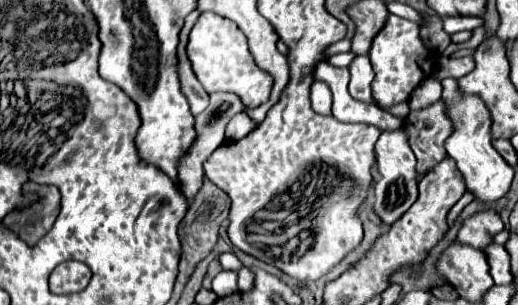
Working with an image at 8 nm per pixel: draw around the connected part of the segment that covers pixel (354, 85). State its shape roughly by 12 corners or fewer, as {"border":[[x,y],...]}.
{"border":[[356,55],[350,69],[350,95],[374,103],[370,81],[374,71],[368,55]]}

